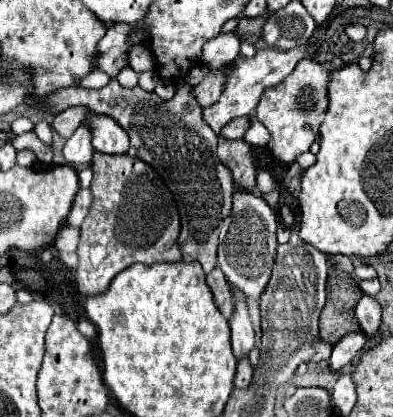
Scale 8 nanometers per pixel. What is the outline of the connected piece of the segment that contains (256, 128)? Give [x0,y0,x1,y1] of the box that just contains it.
[244,117,270,147]

